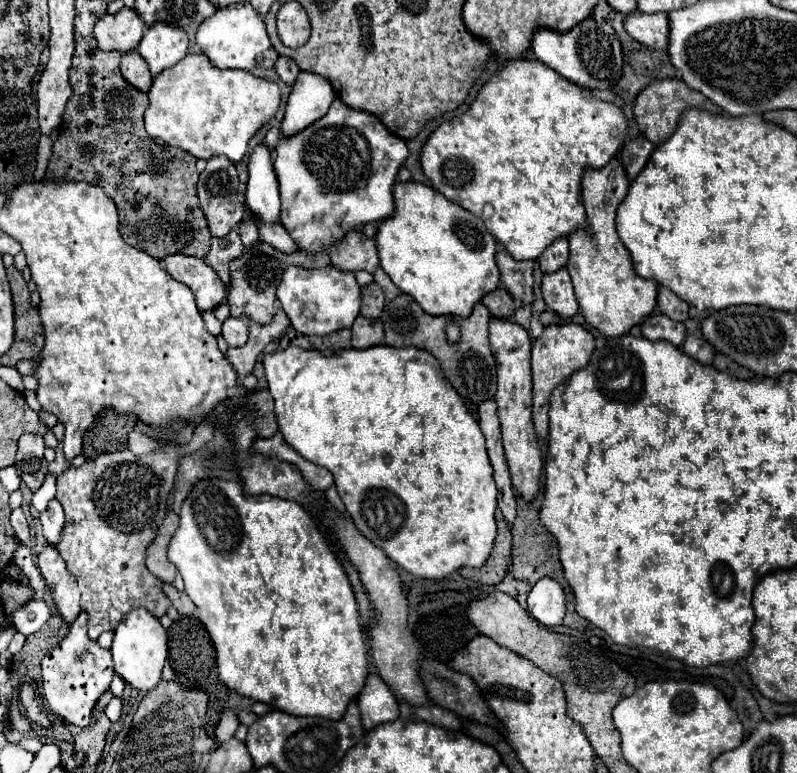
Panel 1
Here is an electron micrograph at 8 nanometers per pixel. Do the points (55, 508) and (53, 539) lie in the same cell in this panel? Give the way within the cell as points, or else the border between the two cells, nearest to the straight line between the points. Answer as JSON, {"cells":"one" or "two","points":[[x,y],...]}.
{"cells":"one","points":[[57,524]]}

